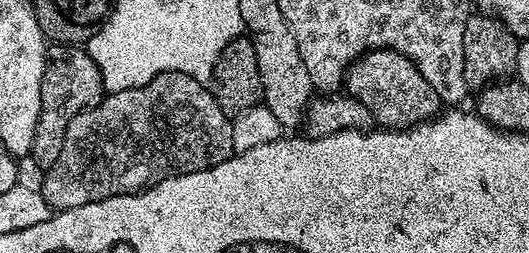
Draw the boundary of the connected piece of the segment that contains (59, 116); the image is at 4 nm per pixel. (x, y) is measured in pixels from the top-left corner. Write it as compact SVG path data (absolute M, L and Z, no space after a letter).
M47 44L46 62L43 67L43 79L40 81L40 113L36 123L36 133L32 138L29 160L34 160L42 171L50 169L56 163L56 155L60 155L60 147L64 143L64 131L68 131L68 123L80 115L80 111L96 107L106 93L100 75L100 67L90 58L85 48L77 45Z

